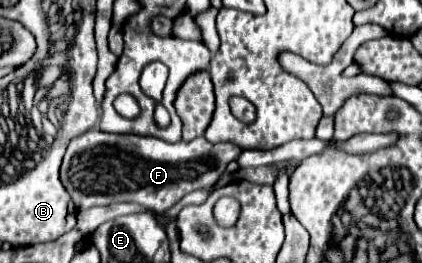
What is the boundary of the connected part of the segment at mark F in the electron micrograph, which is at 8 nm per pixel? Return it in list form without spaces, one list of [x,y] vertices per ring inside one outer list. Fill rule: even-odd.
[[[89,130],[67,146],[61,182],[79,210],[133,200],[163,214],[185,194],[213,186],[227,164],[237,160],[241,152],[237,144],[211,144],[203,136],[191,142],[169,144],[153,136],[109,136],[101,130]]]

